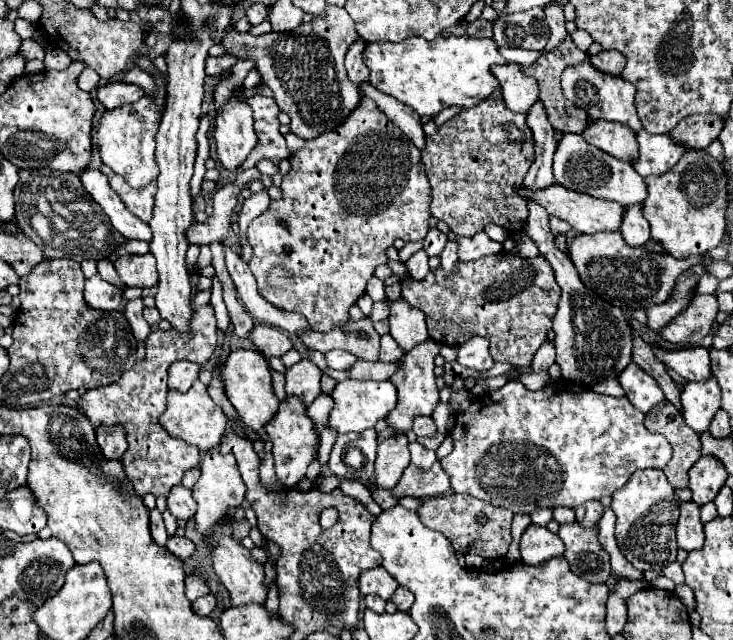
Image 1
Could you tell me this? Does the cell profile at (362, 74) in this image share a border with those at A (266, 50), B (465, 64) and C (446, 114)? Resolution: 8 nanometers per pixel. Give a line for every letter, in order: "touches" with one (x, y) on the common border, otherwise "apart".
A: touches (345, 67)
B: touches (364, 62)
C: apart

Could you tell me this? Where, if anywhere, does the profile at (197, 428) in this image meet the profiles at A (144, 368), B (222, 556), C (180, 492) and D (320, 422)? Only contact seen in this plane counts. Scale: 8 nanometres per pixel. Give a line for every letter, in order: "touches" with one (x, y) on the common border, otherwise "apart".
A: touches (173, 435)
B: touches (210, 448)
C: apart
D: apart

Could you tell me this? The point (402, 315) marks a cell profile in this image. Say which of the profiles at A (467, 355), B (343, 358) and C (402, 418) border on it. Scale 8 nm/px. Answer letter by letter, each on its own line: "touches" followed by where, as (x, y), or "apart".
A: apart
B: apart
C: touches (416, 344)

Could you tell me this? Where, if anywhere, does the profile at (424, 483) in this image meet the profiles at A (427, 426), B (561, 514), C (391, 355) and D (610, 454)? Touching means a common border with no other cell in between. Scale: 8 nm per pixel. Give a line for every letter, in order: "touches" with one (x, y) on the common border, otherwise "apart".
A: apart
B: apart
C: apart
D: touches (448, 475)

